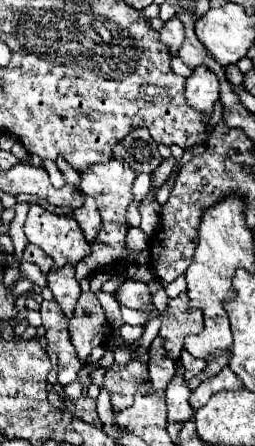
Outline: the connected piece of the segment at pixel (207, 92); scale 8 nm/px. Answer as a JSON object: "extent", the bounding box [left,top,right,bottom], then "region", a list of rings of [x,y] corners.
{"extent":[185,66,219,114],"region":[[[207,66],[193,68],[191,76],[185,78],[185,98],[187,104],[203,114],[213,112],[213,102],[219,98],[219,78]]]}

